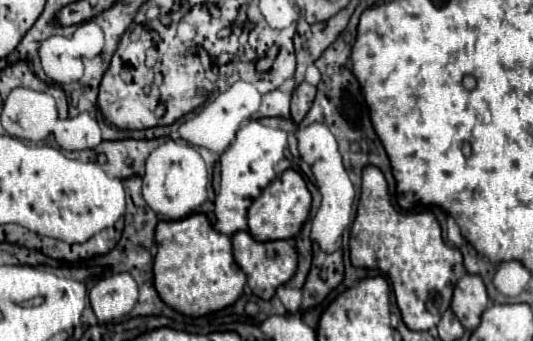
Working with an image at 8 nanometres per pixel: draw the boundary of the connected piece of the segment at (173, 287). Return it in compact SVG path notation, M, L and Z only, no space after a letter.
M193 213L177 221L159 221L155 229L157 255L153 263L155 289L171 309L201 317L229 307L245 287L245 273L235 267L231 239L211 227L203 213Z

